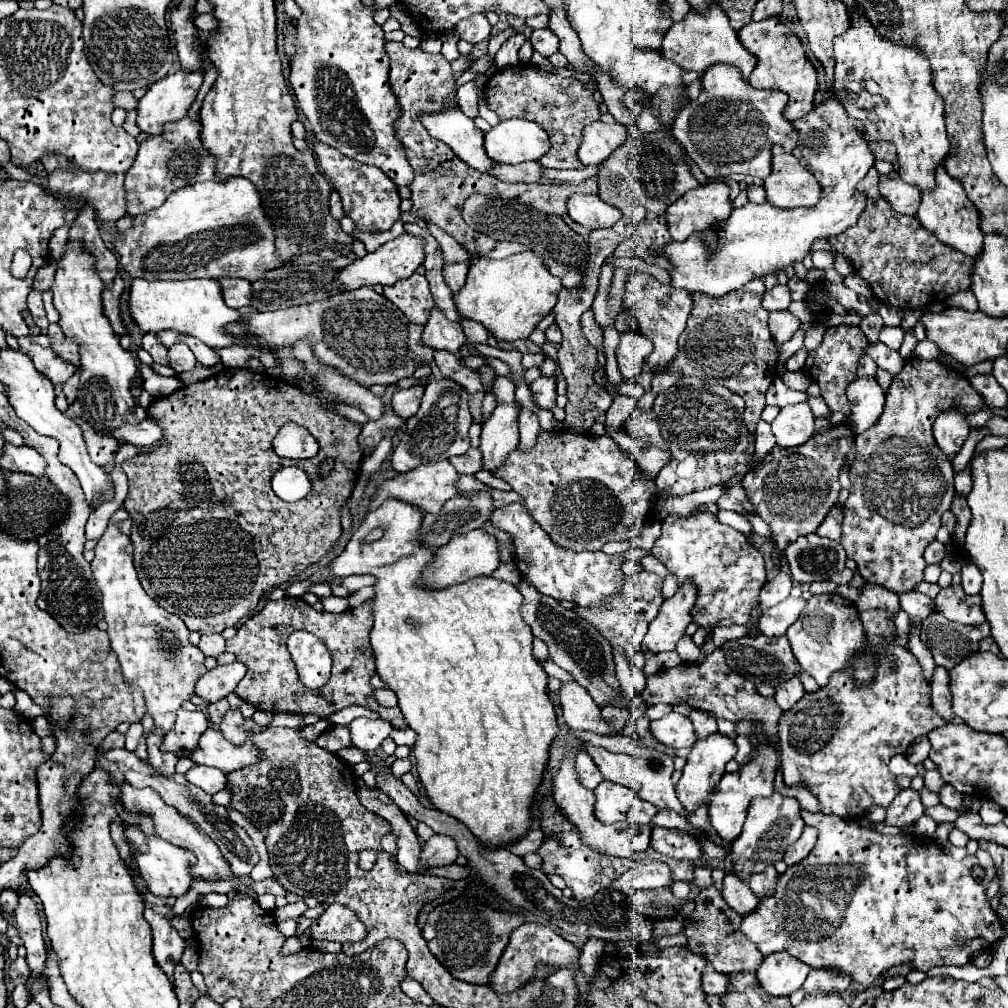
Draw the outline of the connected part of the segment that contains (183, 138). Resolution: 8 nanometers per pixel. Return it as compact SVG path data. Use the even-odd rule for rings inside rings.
M182 118L178 122L166 124L160 136L148 136L136 154L136 160L126 172L126 192L128 192L128 214L138 216L142 212L162 206L170 192L204 180L214 180L214 156L210 156L200 142L200 124L192 118Z

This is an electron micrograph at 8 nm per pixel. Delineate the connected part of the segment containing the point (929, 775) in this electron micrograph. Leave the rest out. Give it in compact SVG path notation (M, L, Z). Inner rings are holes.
M928 770L922 778L924 778L924 786L928 790L932 790L932 792L940 792L940 788L944 786L944 780L942 780L942 776L940 776L938 770Z

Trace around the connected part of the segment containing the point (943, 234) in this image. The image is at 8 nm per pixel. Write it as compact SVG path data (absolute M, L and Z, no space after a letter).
M938 168L936 172L936 188L930 190L930 192L924 192L922 194L922 204L916 212L916 218L922 222L922 226L926 230L930 230L932 234L938 236L938 240L970 258L976 258L980 256L980 250L982 250L982 240L984 240L984 234L980 230L980 216L978 216L978 210L974 208L974 204L968 200L962 184L948 176L944 168Z

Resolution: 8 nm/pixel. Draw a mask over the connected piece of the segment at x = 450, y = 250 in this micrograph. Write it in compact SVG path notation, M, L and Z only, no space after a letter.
M426 220L426 226L430 230L430 234L438 240L438 244L442 246L442 256L444 262L462 262L462 260L472 260L472 256L456 244L456 240L452 236L448 236L446 232L442 232L436 224L430 224L430 220Z

